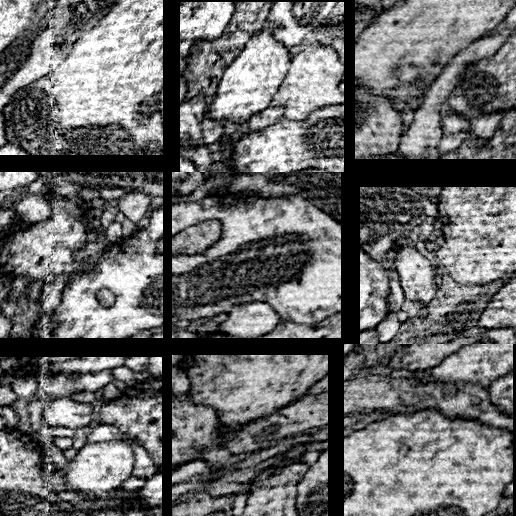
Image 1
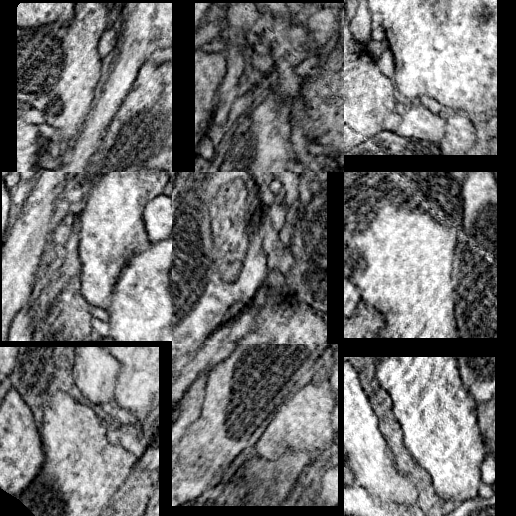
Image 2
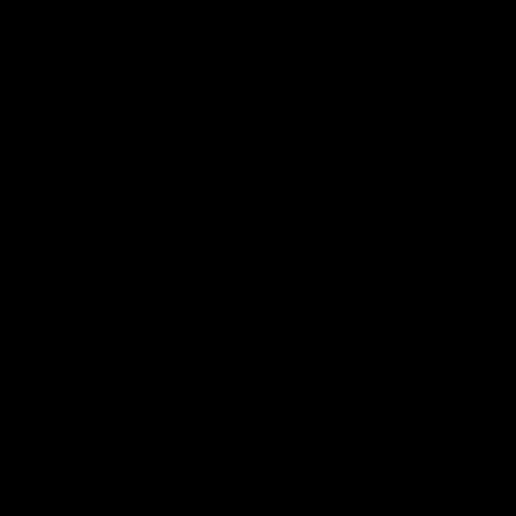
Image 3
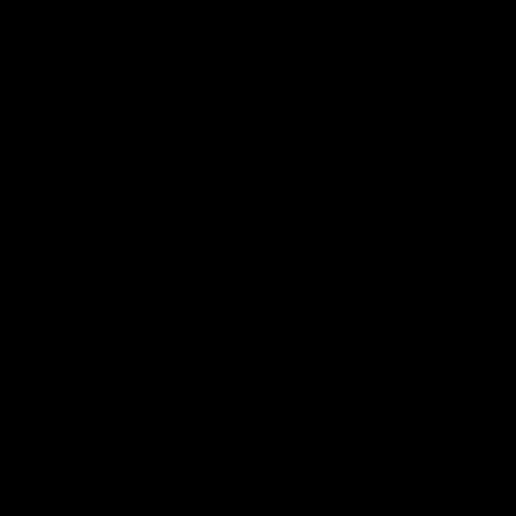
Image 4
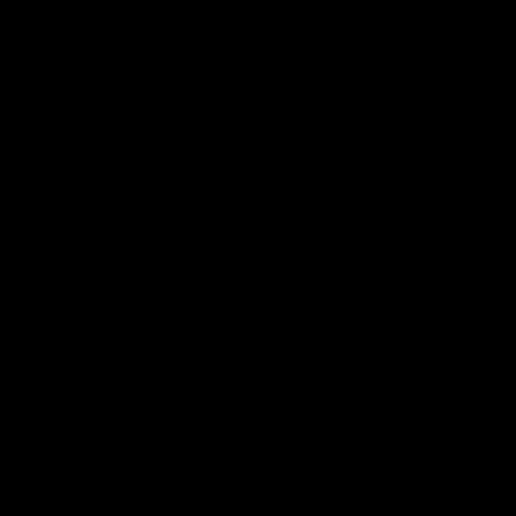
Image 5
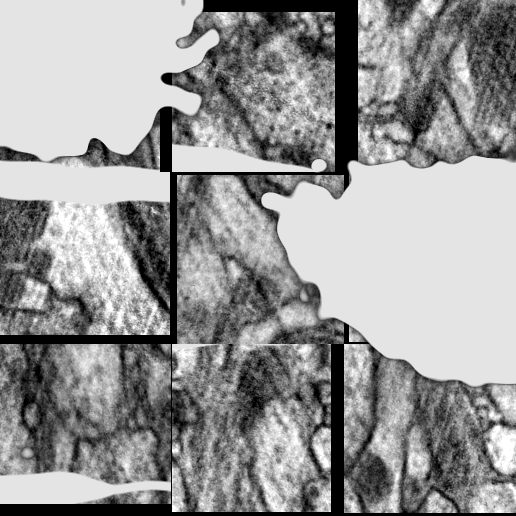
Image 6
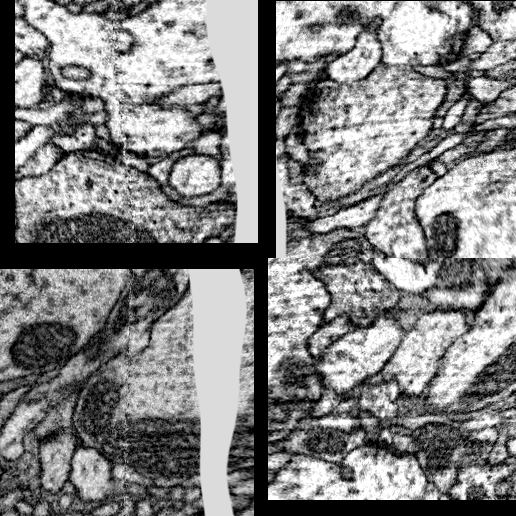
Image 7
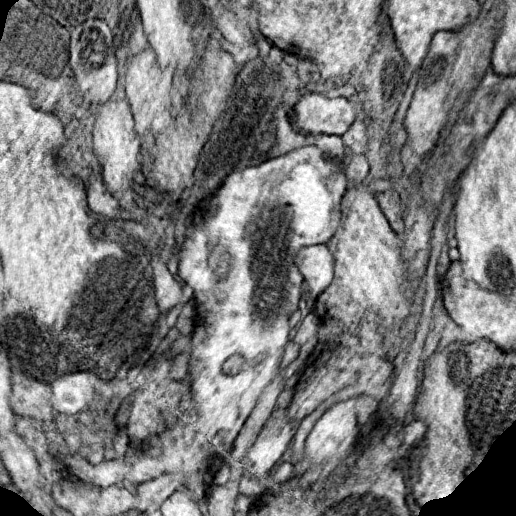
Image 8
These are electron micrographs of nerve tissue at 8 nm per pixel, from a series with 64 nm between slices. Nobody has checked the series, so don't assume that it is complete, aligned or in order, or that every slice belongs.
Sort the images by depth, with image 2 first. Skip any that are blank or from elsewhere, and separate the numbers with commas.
2, 6, 1, 8, 7

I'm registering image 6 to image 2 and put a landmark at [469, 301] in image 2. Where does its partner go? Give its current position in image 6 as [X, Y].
[155, 264]

